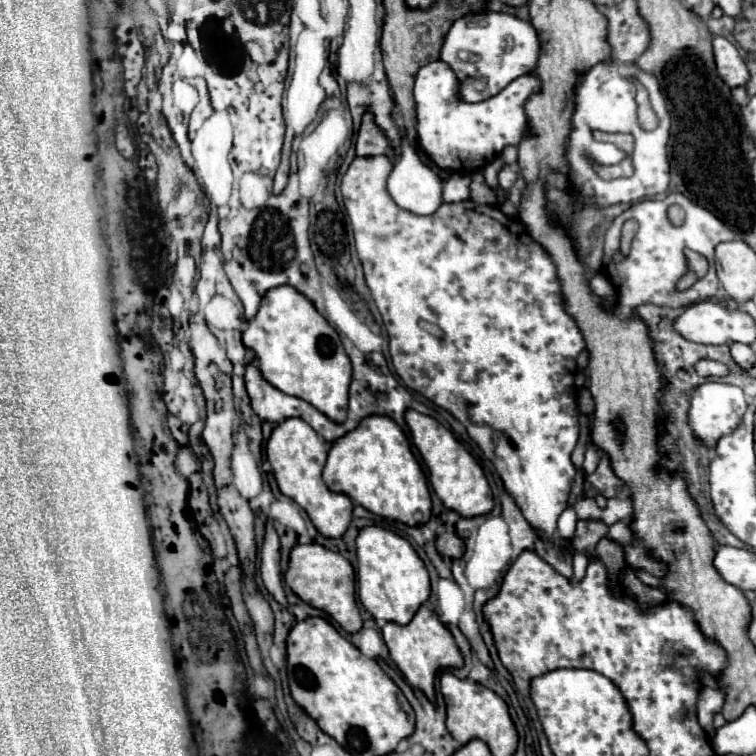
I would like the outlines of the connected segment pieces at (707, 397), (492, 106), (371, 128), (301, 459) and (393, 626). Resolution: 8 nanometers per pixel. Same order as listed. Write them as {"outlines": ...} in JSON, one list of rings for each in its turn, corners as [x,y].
{"outlines":[[[[708,382],[694,390],[692,402],[690,402],[690,426],[694,434],[700,438],[704,446],[714,446],[722,434],[730,434],[738,422],[742,422],[742,414],[746,412],[746,394],[738,386]]],[[[442,60],[430,62],[420,68],[414,82],[418,146],[440,170],[458,174],[480,172],[492,162],[486,158],[500,156],[506,146],[518,146],[524,134],[528,134],[530,124],[524,104],[532,94],[540,92],[540,88],[540,78],[526,74],[510,82],[496,96],[480,104],[468,104],[460,98],[460,82],[450,66]]],[[[364,112],[356,140],[356,156],[380,156],[380,154],[388,156],[390,160],[396,160],[390,140],[386,138],[384,130],[374,122],[374,114]]],[[[286,418],[272,430],[272,436],[266,442],[266,458],[274,470],[280,492],[306,510],[308,518],[322,536],[340,538],[352,520],[352,500],[346,494],[328,490],[328,486],[322,482],[326,454],[326,442],[302,418]]],[[[420,606],[416,616],[406,626],[398,626],[396,622],[386,622],[382,626],[382,636],[390,650],[392,660],[402,670],[402,674],[408,678],[410,686],[420,688],[430,700],[434,700],[434,678],[436,678],[438,668],[460,668],[462,666],[462,654],[458,650],[458,644],[452,632],[440,622],[436,612],[426,606]]]]}

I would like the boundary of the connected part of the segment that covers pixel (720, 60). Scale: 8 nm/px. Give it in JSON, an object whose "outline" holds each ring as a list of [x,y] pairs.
{"outline":[[[716,36],[714,38],[714,58],[716,58],[716,68],[720,78],[730,86],[730,88],[738,88],[738,86],[746,86],[750,80],[748,68],[738,52],[738,48],[726,40]]]}

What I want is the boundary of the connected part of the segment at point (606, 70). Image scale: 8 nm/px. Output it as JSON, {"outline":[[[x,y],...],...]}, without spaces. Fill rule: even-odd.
{"outline":[[[602,62],[594,66],[590,72],[586,72],[580,78],[580,84],[576,86],[576,112],[572,116],[572,134],[570,134],[570,146],[568,146],[568,162],[572,168],[574,176],[574,190],[578,192],[582,202],[598,204],[598,206],[610,206],[618,202],[630,202],[628,198],[650,198],[656,194],[668,192],[670,184],[670,164],[668,164],[668,154],[666,154],[666,144],[670,138],[670,114],[666,110],[666,100],[662,98],[662,92],[658,90],[658,82],[650,78],[650,74],[642,74],[638,66],[622,66],[622,62]],[[634,80],[640,82],[650,96],[650,104],[654,112],[660,118],[658,128],[652,132],[644,132],[638,126],[638,116],[636,116],[636,88]],[[594,130],[602,132],[624,132],[634,136],[634,152],[632,152],[632,162],[634,162],[634,174],[632,178],[620,178],[620,180],[602,180],[594,168],[592,162],[610,166],[618,164],[626,154],[616,148],[614,144],[606,142],[596,142],[592,138]]]}

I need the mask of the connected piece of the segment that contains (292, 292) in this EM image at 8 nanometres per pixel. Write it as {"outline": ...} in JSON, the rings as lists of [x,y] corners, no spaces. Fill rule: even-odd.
{"outline":[[[288,284],[268,290],[258,314],[248,322],[242,342],[256,352],[260,370],[272,386],[306,400],[334,422],[346,420],[348,386],[352,382],[350,358],[344,352],[338,332],[304,294]]]}

